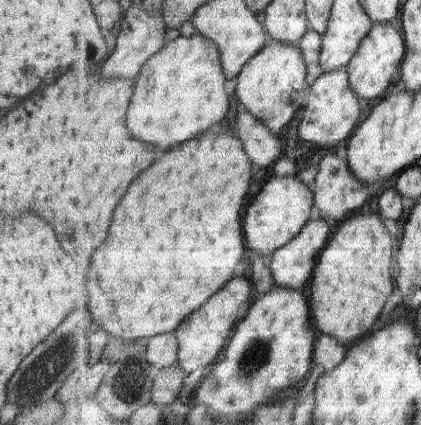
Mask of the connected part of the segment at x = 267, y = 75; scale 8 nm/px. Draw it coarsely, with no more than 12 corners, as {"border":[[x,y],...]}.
{"border":[[273,40],[236,95],[276,135],[312,88],[299,45]]}

